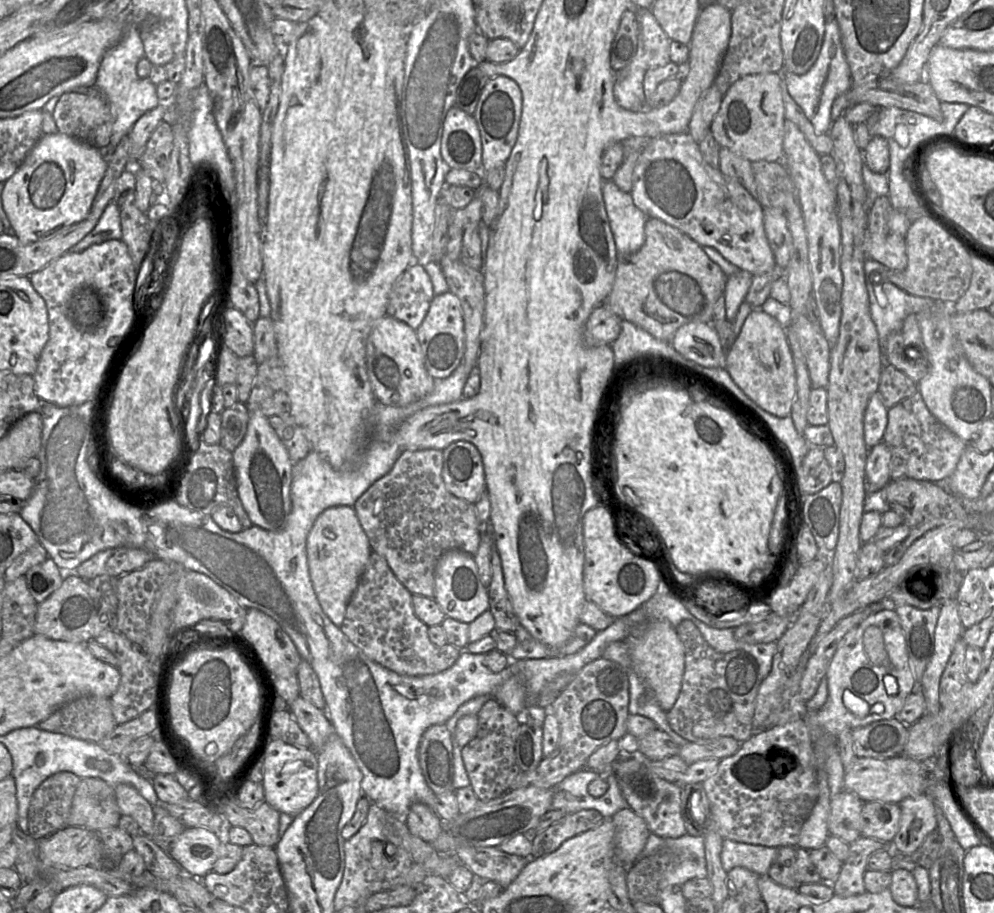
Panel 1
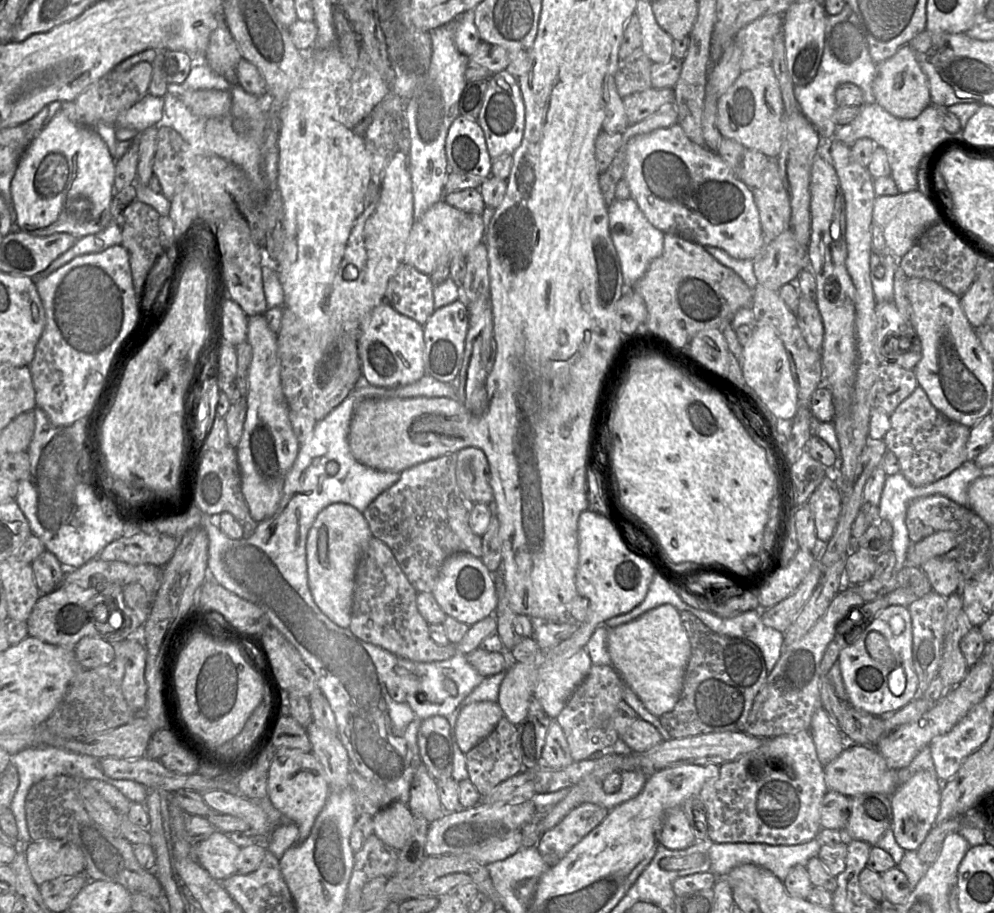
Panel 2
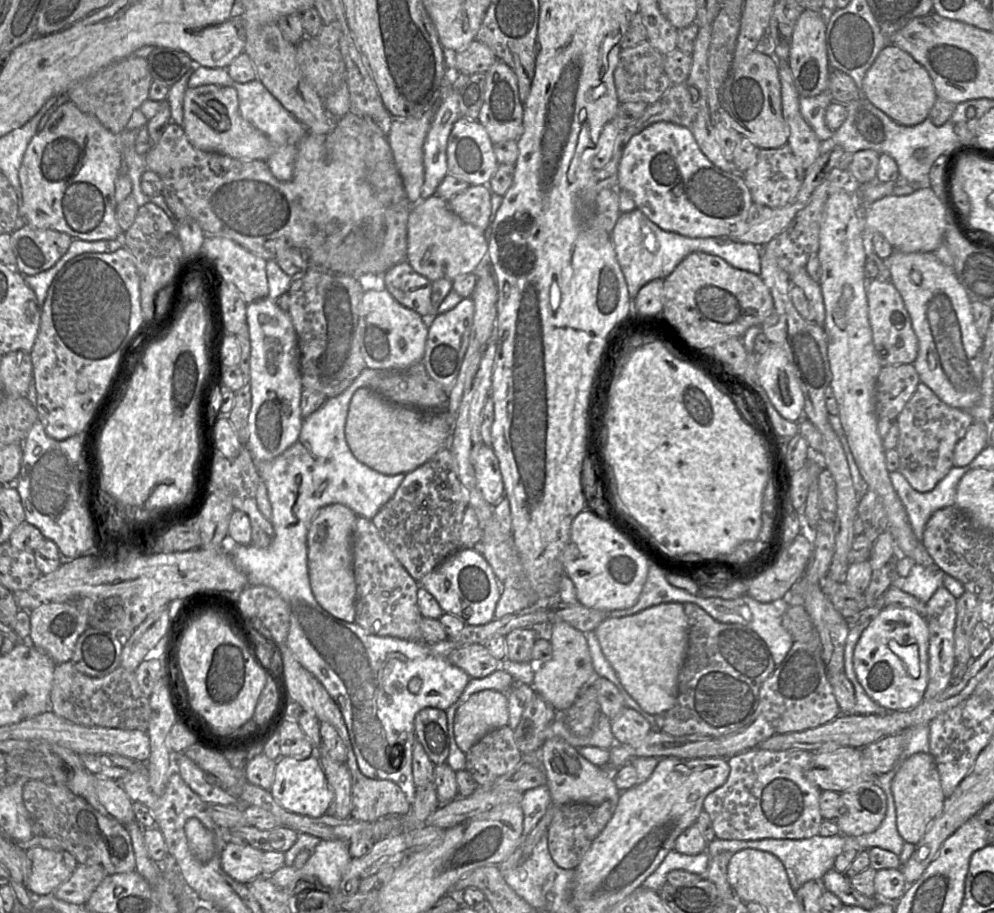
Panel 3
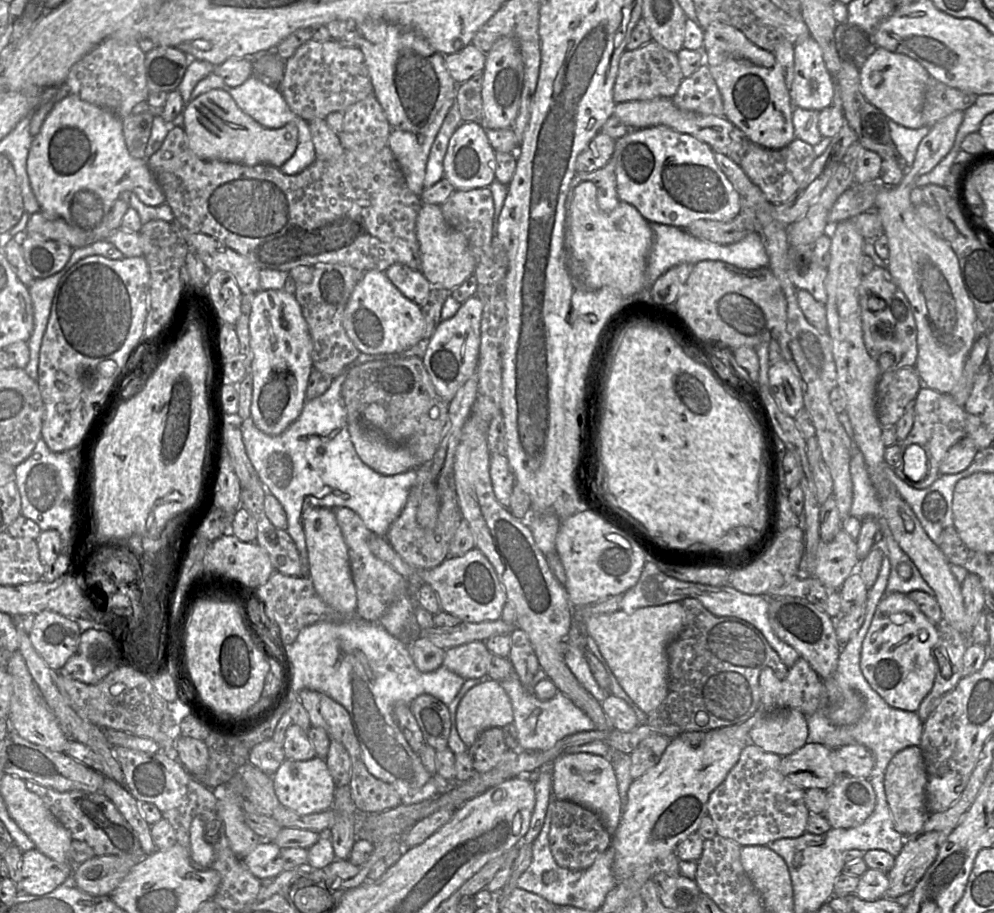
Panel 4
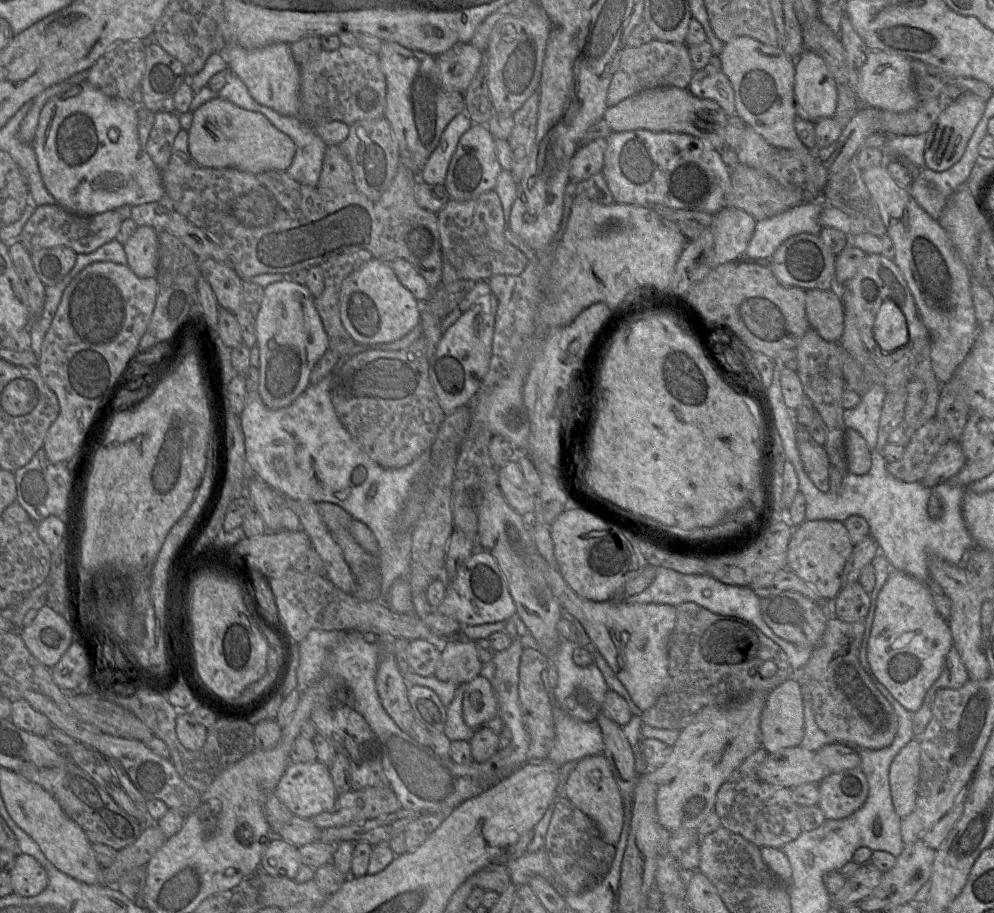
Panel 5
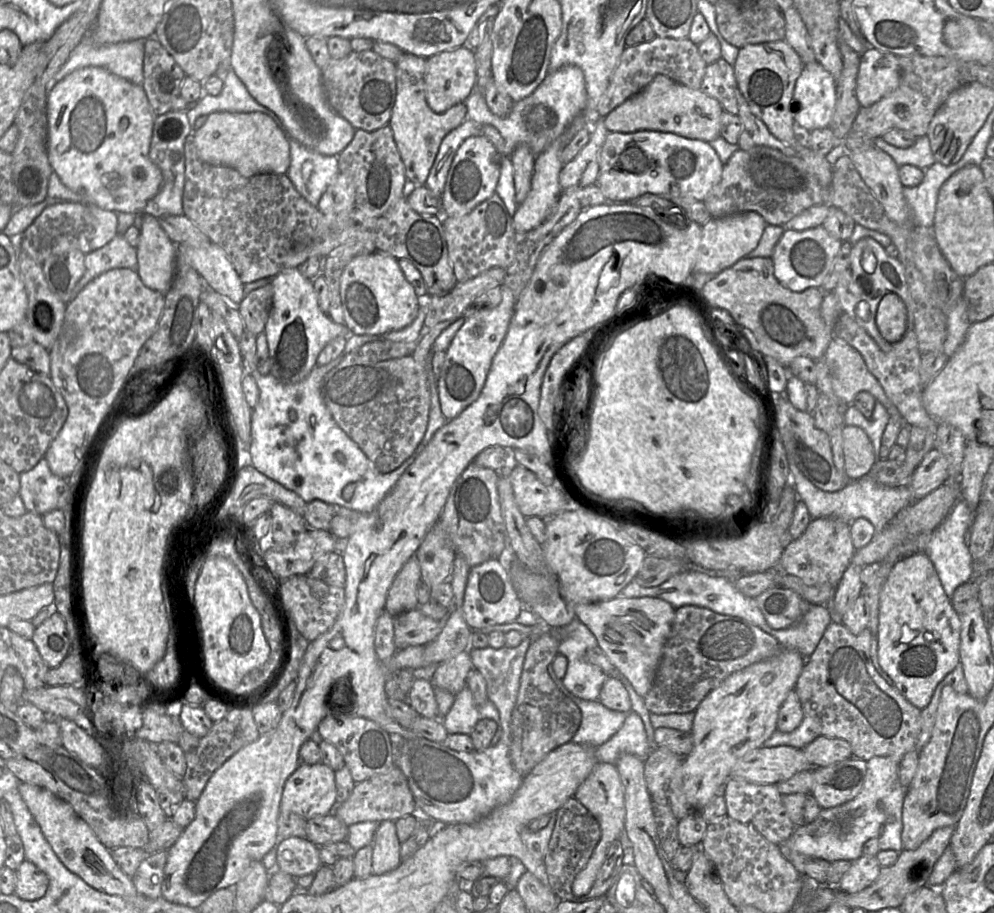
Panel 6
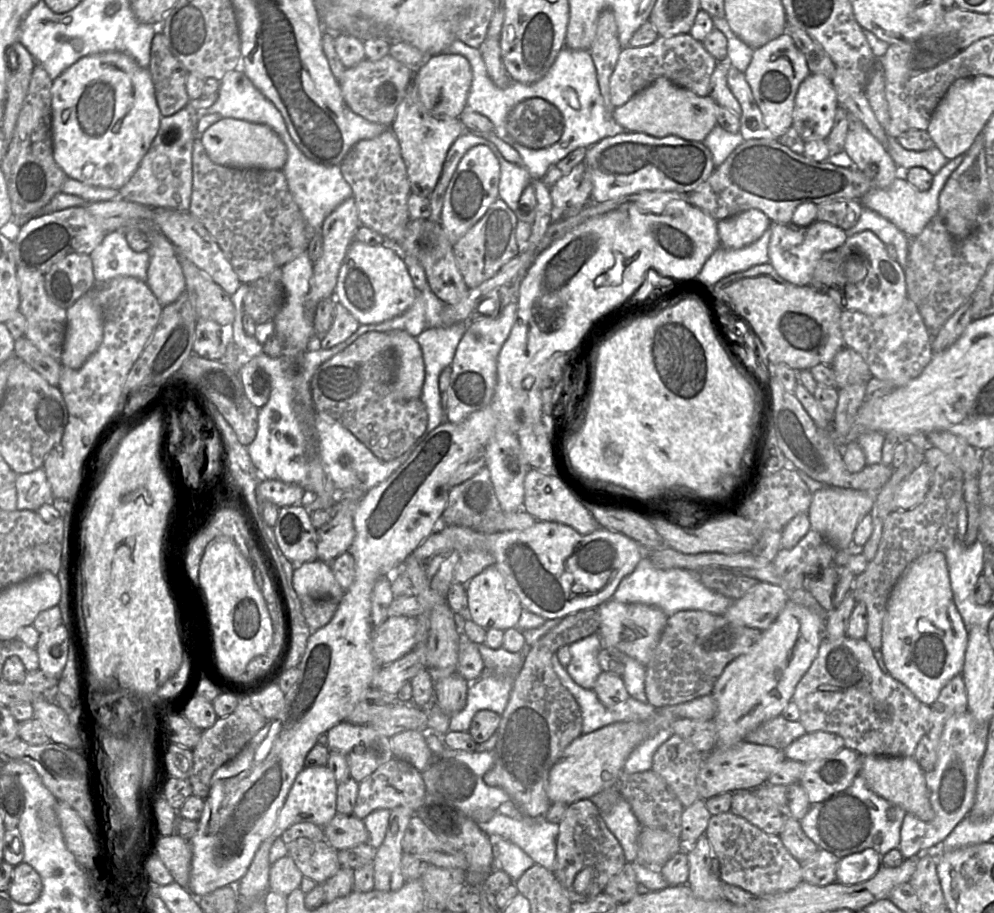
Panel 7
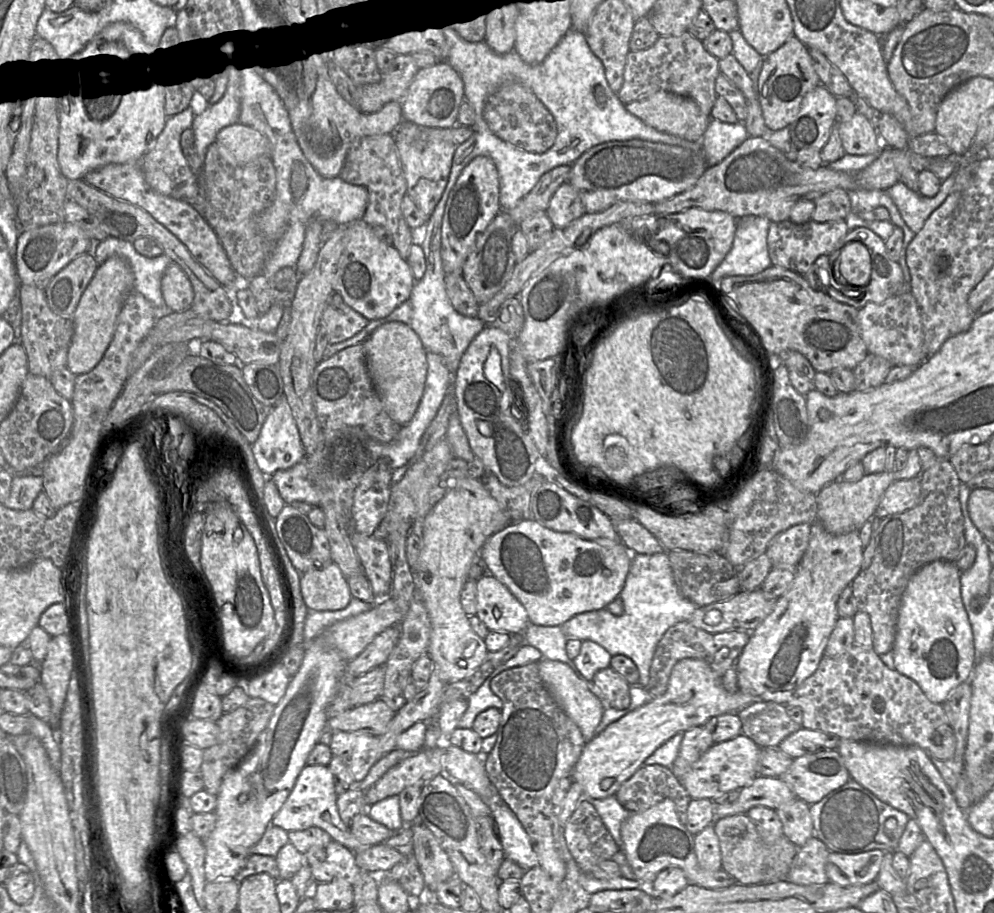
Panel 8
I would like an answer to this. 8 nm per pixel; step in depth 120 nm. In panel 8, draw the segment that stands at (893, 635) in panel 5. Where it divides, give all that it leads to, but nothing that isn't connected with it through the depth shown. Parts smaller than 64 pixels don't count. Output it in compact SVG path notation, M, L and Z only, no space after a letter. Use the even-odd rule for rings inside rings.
M936 560L916 571L902 595L892 648L895 670L910 678L926 697L942 704L961 683L969 682L976 665L972 627L961 597L955 562Z

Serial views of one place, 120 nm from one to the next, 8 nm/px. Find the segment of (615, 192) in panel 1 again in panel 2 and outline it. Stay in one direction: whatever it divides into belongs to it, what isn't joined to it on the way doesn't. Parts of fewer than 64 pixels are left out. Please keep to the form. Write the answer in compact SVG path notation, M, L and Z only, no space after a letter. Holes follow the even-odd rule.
M631 197L626 200L614 199L608 205L608 217L609 232L619 258L623 284L626 289L632 289L645 274L650 263L662 254L665 233L648 221Z

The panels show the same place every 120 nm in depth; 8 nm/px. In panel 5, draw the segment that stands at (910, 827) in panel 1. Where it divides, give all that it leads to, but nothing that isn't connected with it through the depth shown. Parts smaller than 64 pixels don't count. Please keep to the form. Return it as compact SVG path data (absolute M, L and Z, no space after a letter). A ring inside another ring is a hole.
M913 739L893 759L889 771L890 792L897 814L904 818L915 808L920 774L920 743Z

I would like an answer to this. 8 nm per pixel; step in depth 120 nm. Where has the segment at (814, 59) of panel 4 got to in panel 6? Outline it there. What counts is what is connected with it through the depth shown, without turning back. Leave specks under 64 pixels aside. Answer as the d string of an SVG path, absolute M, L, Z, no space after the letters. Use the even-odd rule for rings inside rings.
M818 61L805 64L796 81L794 120L812 132L829 127L836 104L836 80Z

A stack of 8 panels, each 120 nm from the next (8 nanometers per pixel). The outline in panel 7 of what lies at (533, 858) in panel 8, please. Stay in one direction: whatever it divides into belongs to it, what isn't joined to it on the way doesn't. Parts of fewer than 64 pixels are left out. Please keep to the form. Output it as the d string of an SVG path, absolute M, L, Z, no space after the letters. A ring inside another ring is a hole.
M501 837L494 838L496 868L501 868L515 883L535 862L518 845Z

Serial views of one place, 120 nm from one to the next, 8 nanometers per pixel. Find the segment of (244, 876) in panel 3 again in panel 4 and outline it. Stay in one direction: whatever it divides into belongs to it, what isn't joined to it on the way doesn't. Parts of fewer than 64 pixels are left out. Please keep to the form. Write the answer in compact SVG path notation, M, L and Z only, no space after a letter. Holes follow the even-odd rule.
M261 841L242 862L257 879L272 880L283 872L280 852L273 841Z

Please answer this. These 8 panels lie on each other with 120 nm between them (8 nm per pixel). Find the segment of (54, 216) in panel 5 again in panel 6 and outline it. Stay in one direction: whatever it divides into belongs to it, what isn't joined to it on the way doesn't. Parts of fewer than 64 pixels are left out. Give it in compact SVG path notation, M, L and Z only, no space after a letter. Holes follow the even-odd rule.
M67 201L46 207L23 232L20 250L39 264L48 257L79 250L84 254L109 243L118 234L118 214L96 205Z

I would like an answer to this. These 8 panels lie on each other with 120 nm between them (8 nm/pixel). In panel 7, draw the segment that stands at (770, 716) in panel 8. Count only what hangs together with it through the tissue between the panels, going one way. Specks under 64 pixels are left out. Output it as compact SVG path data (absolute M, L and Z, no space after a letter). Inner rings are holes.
M782 715L761 723L744 738L752 744L784 750L793 741L806 734L800 721L788 721Z

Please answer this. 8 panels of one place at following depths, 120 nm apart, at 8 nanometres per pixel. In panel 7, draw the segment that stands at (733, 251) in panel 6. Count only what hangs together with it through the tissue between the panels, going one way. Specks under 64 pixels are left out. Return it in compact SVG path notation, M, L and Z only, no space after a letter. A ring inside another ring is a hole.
M750 209L736 216L719 220L717 230L720 247L741 249L756 242L770 227L769 217L758 209Z

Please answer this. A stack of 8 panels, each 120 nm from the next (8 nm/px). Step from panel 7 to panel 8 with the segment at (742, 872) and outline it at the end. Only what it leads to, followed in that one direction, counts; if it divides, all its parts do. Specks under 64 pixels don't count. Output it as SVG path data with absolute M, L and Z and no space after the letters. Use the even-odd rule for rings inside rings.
M746 814L716 818L713 823L719 839L722 869L730 874L736 883L747 886L767 885L786 881L798 848L785 836L772 844L765 843L756 825Z

